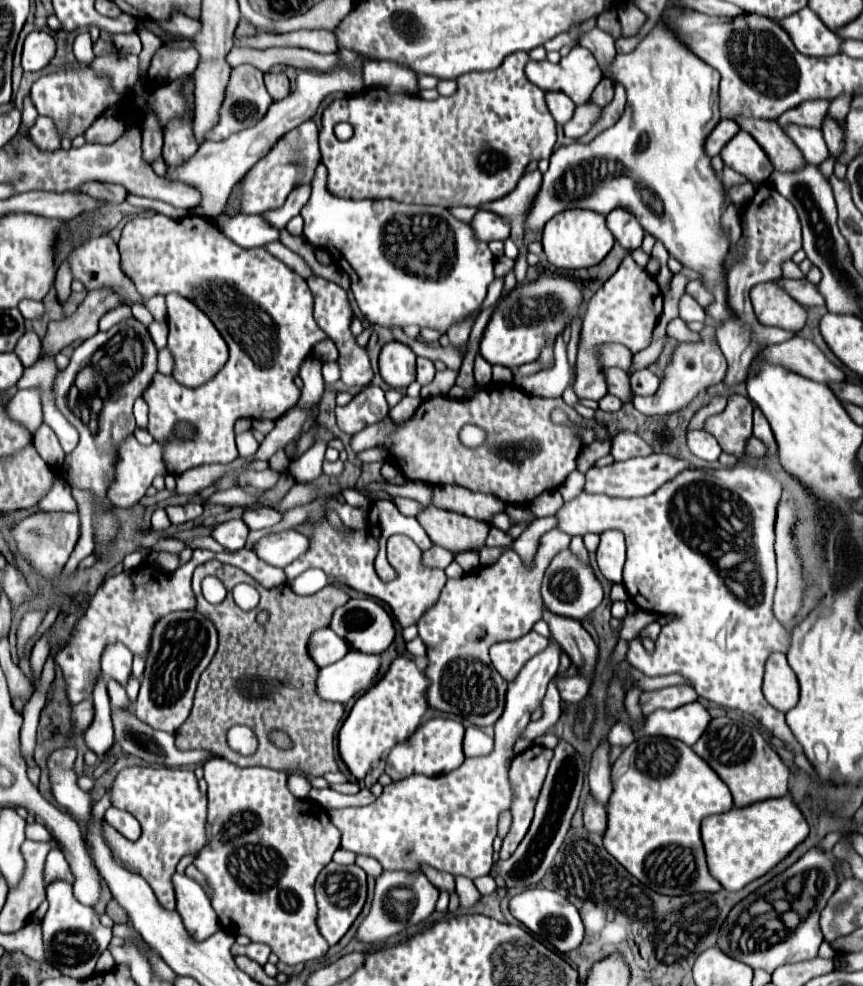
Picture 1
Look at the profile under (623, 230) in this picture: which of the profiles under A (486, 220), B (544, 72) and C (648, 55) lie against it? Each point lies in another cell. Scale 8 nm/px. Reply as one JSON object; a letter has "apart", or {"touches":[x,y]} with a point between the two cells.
{"A":"apart","B":"apart","C":{"touches":[630,214]}}

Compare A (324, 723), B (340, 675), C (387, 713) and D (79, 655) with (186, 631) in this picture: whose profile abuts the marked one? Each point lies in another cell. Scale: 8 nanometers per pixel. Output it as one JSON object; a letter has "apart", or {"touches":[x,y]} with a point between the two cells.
{"A":{"touches":[204,669]},"B":"apart","C":"apart","D":{"touches":[156,623]}}

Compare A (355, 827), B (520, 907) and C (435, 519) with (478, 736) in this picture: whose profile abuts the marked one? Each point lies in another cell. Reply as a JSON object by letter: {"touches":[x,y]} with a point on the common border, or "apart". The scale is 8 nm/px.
{"A":{"touches":[480,755]},"B":"apart","C":"apart"}

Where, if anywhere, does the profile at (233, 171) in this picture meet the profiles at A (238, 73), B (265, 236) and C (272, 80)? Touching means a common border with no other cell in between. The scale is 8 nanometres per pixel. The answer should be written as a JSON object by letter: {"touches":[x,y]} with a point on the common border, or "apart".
{"A":{"touches":[241,130]},"B":{"touches":[217,214]},"C":{"touches":[283,98]}}

